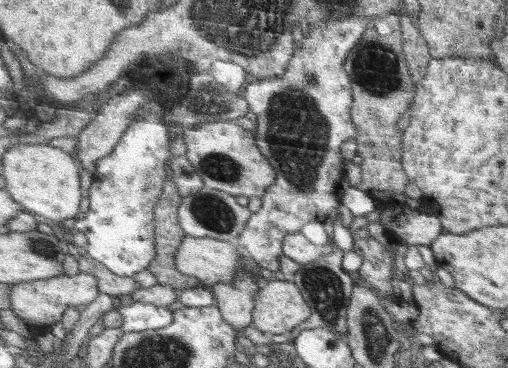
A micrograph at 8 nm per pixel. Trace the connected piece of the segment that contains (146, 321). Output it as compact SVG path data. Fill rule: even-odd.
M143 302L122 305L118 312L124 317L121 328L124 333L140 333L145 330L164 328L173 321L175 306L161 307Z

